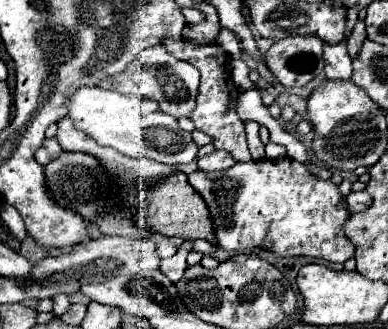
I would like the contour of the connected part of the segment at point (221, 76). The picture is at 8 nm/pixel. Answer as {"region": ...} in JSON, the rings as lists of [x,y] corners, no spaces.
{"region":[[[165,38],[161,42],[163,48],[177,60],[189,62],[201,72],[201,84],[199,84],[199,94],[195,100],[195,108],[191,110],[191,120],[195,122],[195,128],[209,134],[213,138],[213,146],[217,150],[227,150],[233,154],[237,160],[241,158],[251,158],[249,148],[247,148],[247,134],[245,134],[245,122],[237,114],[237,100],[239,100],[239,88],[235,86],[231,78],[231,56],[223,50],[219,44],[205,44],[197,46],[191,40],[171,40]]]}

